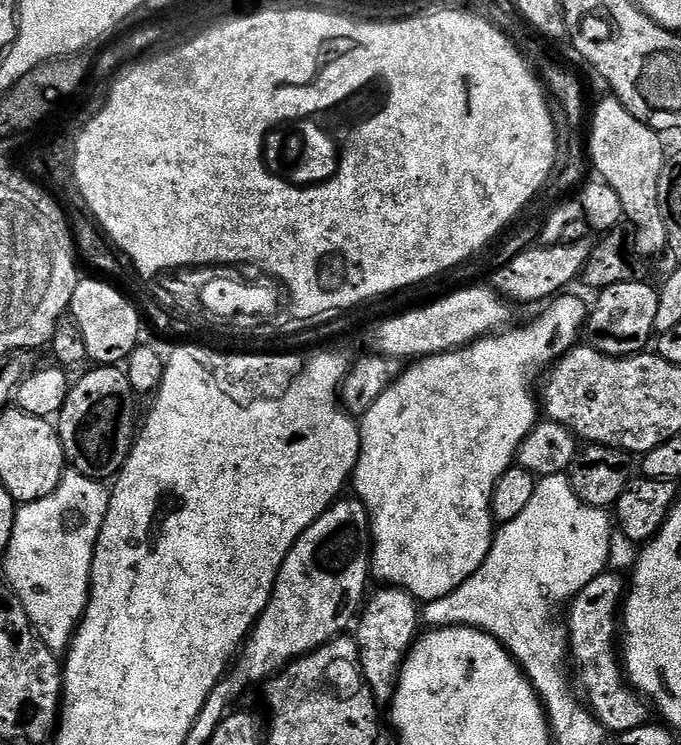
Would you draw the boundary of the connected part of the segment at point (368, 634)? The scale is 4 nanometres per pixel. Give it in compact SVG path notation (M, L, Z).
M391 586L382 588L372 600L369 599L359 619L356 641L360 647L363 674L377 703L391 703L395 697L400 669L417 639L420 627L420 606L408 592Z

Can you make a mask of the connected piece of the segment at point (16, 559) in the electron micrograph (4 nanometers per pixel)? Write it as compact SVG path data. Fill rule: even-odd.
M72 470L65 475L51 495L17 509L14 534L6 549L8 561L5 562L2 572L24 603L36 635L54 653L63 653L73 643L78 625L86 611L85 597L72 596L72 588L87 589L91 585L92 563L96 558L96 543L100 541L100 531L108 513L109 495L109 489L101 481L91 480Z

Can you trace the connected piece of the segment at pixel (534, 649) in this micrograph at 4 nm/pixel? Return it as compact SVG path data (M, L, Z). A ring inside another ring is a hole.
M557 474L557 475L554 475L554 476L544 476L543 479L541 479L539 481L539 483L537 483L534 497L533 497L532 501L530 502L530 504L528 506L526 506L526 508L522 512L522 514L520 516L518 516L518 517L513 518L513 520L507 521L507 523L505 523L503 525L503 527L504 527L504 529L502 529L501 532L500 532L500 529L499 529L499 532L495 535L494 541L492 543L492 550L491 550L490 554L488 555L488 561L485 562L485 564L483 564L482 567L480 567L479 571L477 571L475 573L475 575L473 575L471 577L471 579L469 579L467 581L467 583L465 583L462 586L460 586L458 588L458 590L456 590L454 592L451 592L450 595L443 596L442 598L440 598L438 600L427 601L427 603L425 603L423 605L423 608L422 608L422 620L423 620L423 623L425 625L426 625L426 623L428 623L427 627L429 629L432 629L432 630L436 629L436 628L451 628L453 626L459 626L459 627L462 627L462 628L481 628L482 631L489 632L489 634L491 636L493 636L493 638L495 638L495 640L497 640L498 643L504 645L504 647L507 648L509 652L511 652L513 660L515 660L516 663L519 664L520 667L524 669L528 679L532 681L532 683L533 683L537 693L539 693L539 695L542 697L543 703L546 705L547 711L549 713L551 713L551 715L553 717L572 715L572 716L576 716L576 720L577 720L578 723L584 724L588 720L589 713L586 711L586 708L585 708L585 712L586 713L584 713L583 706L580 705L579 702L576 701L574 697L572 697L572 692L571 692L570 689L568 689L568 676L567 676L566 673L564 673L564 659L567 661L569 659L569 656L570 656L570 632L569 632L569 629L567 627L565 627L565 625L563 623L561 623L561 621L560 621L561 625L559 624L558 621L556 621L556 608L562 607L563 604L564 604L564 607L568 606L568 605L571 605L572 601L575 600L576 595L578 595L578 593L581 592L581 590L583 588L585 588L586 586L590 586L590 582L594 582L595 580L597 580L597 578L599 576L605 575L605 573L607 573L609 571L608 559L610 559L611 556L612 556L612 528L613 528L613 532L614 532L614 520L613 520L613 517L611 515L609 515L609 513L607 511L605 511L605 509L603 509L603 508L595 508L594 506L590 506L589 504L587 504L587 502L585 502L582 499L582 497L579 494L577 494L576 491L574 491L574 489L572 488L572 481L571 481L571 479L569 479L569 477L567 475Z

